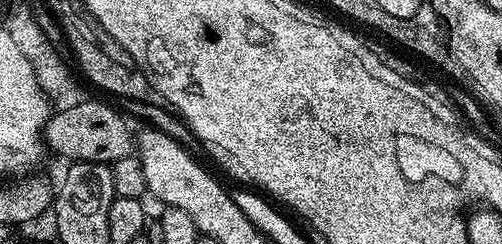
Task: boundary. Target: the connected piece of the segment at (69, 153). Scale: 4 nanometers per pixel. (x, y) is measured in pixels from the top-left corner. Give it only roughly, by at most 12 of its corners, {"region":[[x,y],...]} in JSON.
{"region":[[95,100],[50,115],[42,139],[70,163],[132,155],[133,130]]}

